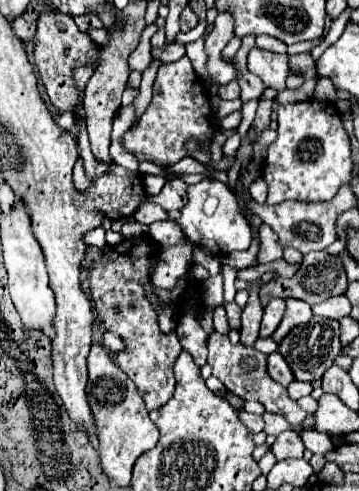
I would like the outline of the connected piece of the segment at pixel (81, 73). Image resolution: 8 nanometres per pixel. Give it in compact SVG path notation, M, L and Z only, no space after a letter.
M81 67L73 71L73 78L77 81L77 88L81 95L81 101L83 101L84 98L85 85L87 85L87 81L89 81L91 75L93 75L93 73L91 73L91 67Z

